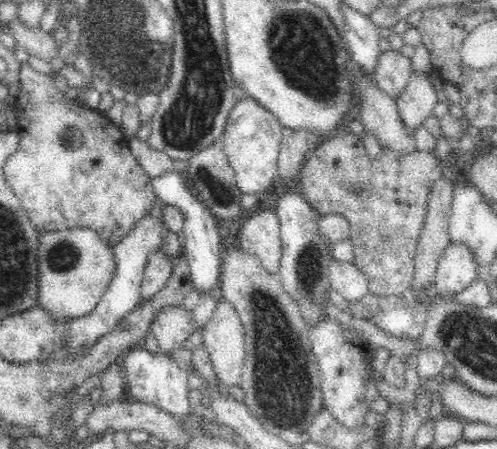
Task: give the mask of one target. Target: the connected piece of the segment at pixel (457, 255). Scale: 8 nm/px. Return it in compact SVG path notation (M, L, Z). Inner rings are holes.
M450 243L438 260L435 272L437 296L456 294L479 280L478 265L466 243Z

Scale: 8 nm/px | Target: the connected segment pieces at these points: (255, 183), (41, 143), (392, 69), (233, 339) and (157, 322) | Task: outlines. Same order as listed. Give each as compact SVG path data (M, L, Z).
M242 94L230 110L223 132L223 151L236 176L242 194L271 194L277 175L283 126L254 98Z
M28 61L22 63L19 68L19 83L20 93L18 93L18 96L15 96L15 105L13 108L17 120L16 131L19 134L19 139L17 149L8 157L3 172L6 184L14 191L16 198L22 202L22 208L26 210L32 226L40 233L74 228L88 228L90 230L96 230L101 235L102 240L109 243L109 246L113 247L118 242L122 242L122 238L126 234L130 234L130 230L138 224L138 220L144 218L146 212L158 203L153 191L153 185L151 184L151 178L145 174L134 156L130 153L127 143L128 138L124 136L124 133L122 133L118 125L106 117L105 114L100 113L99 110L84 109L84 107L77 104L74 100L69 99L65 92L57 88L55 80L50 75L35 71L29 65Z
M391 49L380 52L372 76L376 86L395 99L406 88L413 73L410 67L412 61L411 58L403 56L400 51Z
M219 298L214 313L200 330L203 336L202 344L208 351L218 383L228 389L240 387L245 360L245 336L236 309L222 298Z
M183 306L163 308L151 322L150 334L158 341L158 352L172 356L175 350L182 348L182 342L194 331L190 311Z

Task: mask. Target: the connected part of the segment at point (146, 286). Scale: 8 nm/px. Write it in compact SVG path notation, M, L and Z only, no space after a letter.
M158 248L158 250L149 254L140 291L143 302L154 298L154 295L167 285L170 276L172 276L173 263L173 258L166 255L162 248Z

